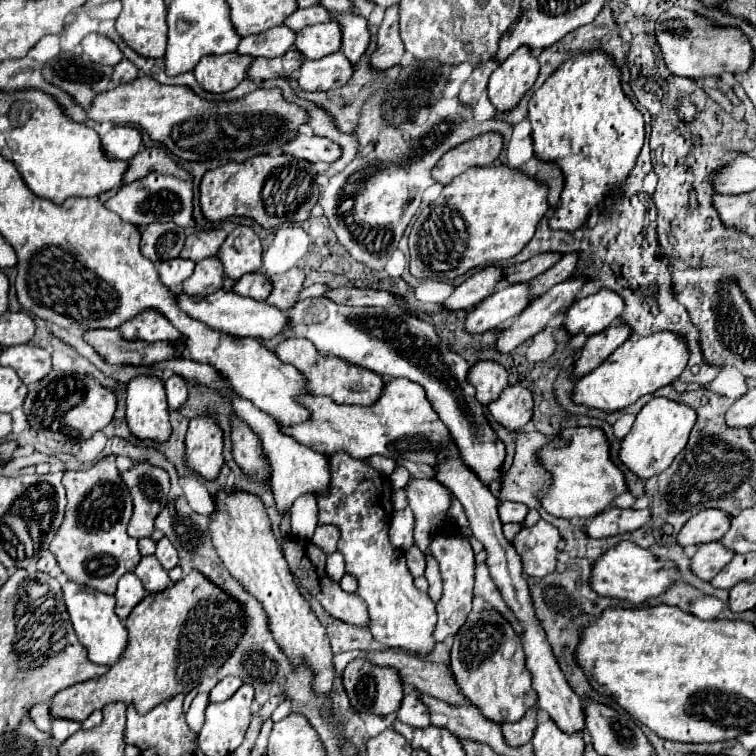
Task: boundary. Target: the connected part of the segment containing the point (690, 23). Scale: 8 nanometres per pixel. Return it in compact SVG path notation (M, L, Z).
M669 8L667 12L663 12L655 24L655 38L667 68L677 76L693 80L705 76L719 78L725 72L745 72L753 62L753 48L737 28L715 28L705 18L685 8Z

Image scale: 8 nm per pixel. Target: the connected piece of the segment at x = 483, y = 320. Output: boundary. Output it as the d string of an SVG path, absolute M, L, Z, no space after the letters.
M503 284L467 314L465 330L469 334L481 334L489 330L507 328L531 300L533 298L529 296L527 284Z

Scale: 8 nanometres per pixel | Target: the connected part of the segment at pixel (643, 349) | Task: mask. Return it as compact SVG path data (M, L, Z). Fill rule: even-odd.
M657 332L653 336L631 336L625 344L621 344L603 364L599 364L593 372L585 374L575 382L573 402L597 408L603 412L617 412L631 404L635 404L641 396L653 394L657 388L671 384L683 368L687 366L689 350L681 336L671 332Z

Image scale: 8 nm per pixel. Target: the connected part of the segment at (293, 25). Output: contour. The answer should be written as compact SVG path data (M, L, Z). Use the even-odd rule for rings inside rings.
M315 4L315 6L299 8L297 12L293 12L293 16L289 16L285 20L285 26L291 28L293 32L299 32L301 28L311 26L311 24L319 24L319 22L329 22L329 12L321 4Z

